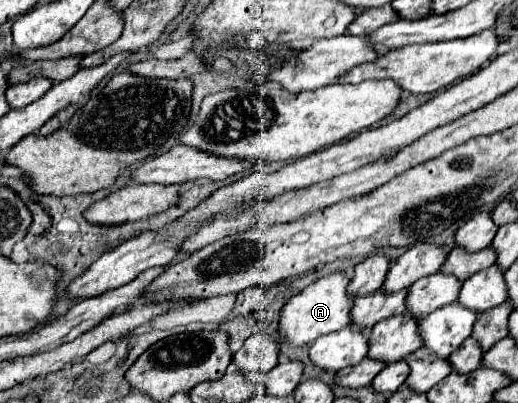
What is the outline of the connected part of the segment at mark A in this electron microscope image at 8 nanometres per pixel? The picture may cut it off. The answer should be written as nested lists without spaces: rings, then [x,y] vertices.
[[[331,273],[327,277],[317,279],[309,287],[305,287],[299,295],[291,297],[283,309],[279,319],[279,335],[287,345],[303,347],[313,343],[317,337],[339,331],[349,325],[349,309],[353,301],[347,297],[345,287],[349,283],[349,277],[345,273]]]

